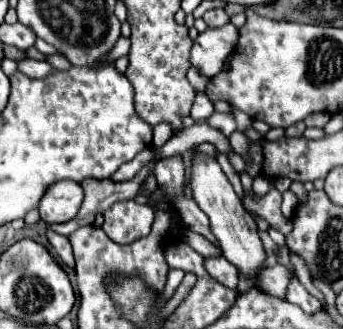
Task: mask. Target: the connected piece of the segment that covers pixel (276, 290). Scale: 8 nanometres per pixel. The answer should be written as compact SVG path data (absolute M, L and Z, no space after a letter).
M276 265L276 267L266 267L260 277L262 277L262 289L266 289L266 293L274 297L286 297L286 289L294 273L290 273L290 269L286 269L284 265Z

